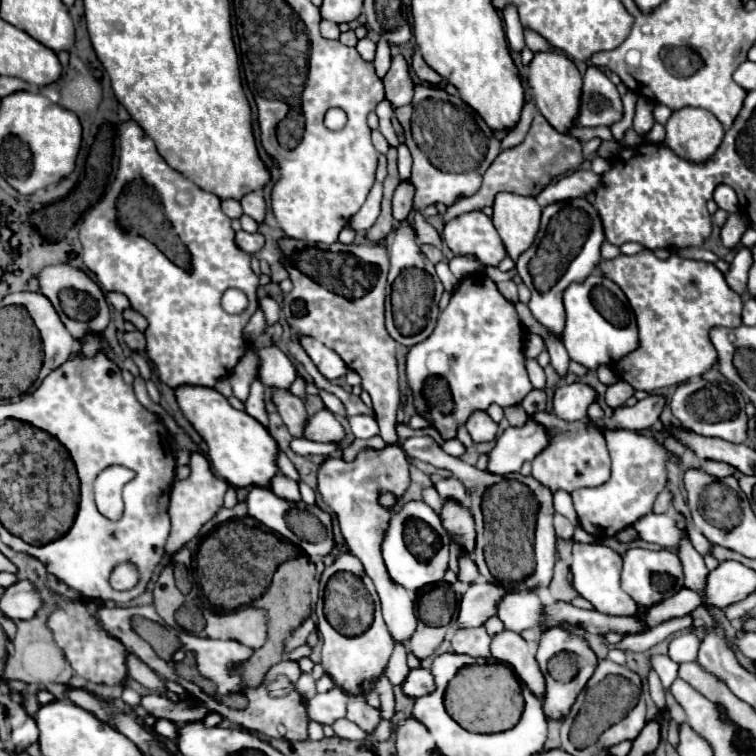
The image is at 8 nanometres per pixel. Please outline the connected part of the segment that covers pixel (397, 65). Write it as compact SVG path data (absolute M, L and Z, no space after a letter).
M395 55L391 59L391 67L383 77L383 83L385 83L385 97L387 101L391 101L393 109L411 103L415 81L409 73L409 65L403 55Z

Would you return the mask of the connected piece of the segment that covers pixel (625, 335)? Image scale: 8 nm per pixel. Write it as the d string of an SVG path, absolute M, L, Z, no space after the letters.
M591 275L585 279L585 283L573 283L565 295L565 311L567 311L567 325L563 329L563 343L567 347L567 353L573 361L581 363L589 371L597 371L601 365L615 365L619 363L627 353L635 351L639 347L639 331L637 325L631 323L627 327L613 327L609 321L605 321L599 311L591 303L591 291L601 283L601 277Z

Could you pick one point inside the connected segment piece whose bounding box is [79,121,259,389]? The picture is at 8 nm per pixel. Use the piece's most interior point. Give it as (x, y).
(192, 341)

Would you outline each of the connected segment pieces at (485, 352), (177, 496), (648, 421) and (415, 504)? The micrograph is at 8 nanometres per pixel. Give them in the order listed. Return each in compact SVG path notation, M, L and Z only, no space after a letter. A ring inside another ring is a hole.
M471 275L471 277L465 277L459 283L457 291L453 293L447 309L439 315L433 333L425 341L421 341L419 345L411 347L411 351L407 355L407 379L409 379L409 385L411 385L413 397L415 397L417 411L423 417L431 419L435 423L435 427L439 429L439 433L445 439L453 439L457 435L457 427L461 423L465 423L467 417L473 411L487 409L491 403L497 403L501 407L519 405L523 401L523 397L533 389L533 385L531 385L531 381L527 377L527 371L525 371L523 339L525 339L525 333L523 333L523 327L521 327L521 319L517 317L515 305L511 301L507 301L499 293L497 285L487 275ZM427 381L429 381L429 385L427 385L425 393L427 393L427 399L431 401L431 405L435 409L439 409L451 397L451 401L445 403L447 413L433 411L429 407L429 403L427 403L427 399L423 395L423 387L425 387Z
M193 453L191 455L191 475L183 481L175 481L173 489L171 489L171 505L169 505L169 515L171 515L171 535L167 539L165 545L165 553L173 555L177 553L181 547L185 547L191 539L197 537L199 529L223 507L223 495L229 487L229 483L225 479L219 479L209 461L201 455L201 453Z
M649 395L647 399L637 401L633 407L619 407L613 411L613 417L607 419L609 429L629 429L645 431L659 421L659 415L665 407L663 395Z
M409 501L391 517L387 537L383 541L383 559L395 583L413 593L421 593L429 585L443 581L443 575L449 569L449 547L451 537L443 529L439 515L423 501Z

